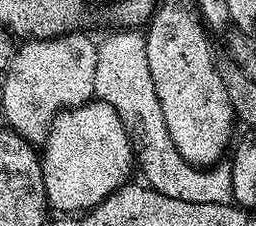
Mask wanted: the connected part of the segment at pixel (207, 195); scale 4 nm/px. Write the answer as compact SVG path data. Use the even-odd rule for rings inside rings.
M115 29L112 35L107 35L97 43L97 73L93 73L93 85L95 86L94 98L100 103L113 105L121 117L121 121L127 126L133 140L133 151L137 156L137 167L143 170L142 178L146 186L153 188L157 193L165 193L165 197L177 197L177 201L197 201L198 203L231 203L231 164L220 161L206 169L195 167L181 153L177 151L177 145L173 145L173 137L169 137L169 129L165 125L165 113L163 112L163 100L155 91L153 77L149 73L149 61L147 60L147 41L138 30Z

